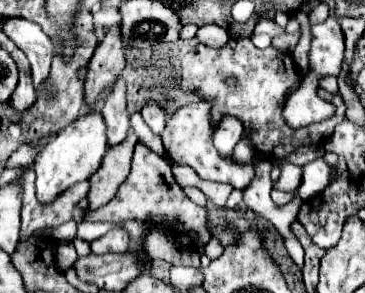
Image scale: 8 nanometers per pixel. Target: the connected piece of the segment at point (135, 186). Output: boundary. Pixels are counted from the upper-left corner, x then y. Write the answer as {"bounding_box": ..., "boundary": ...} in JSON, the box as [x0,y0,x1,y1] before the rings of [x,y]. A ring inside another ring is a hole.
{"bounding_box":[85,144,211,246],"boundary":[[[137,144],[135,152],[133,152],[133,162],[131,162],[131,172],[125,178],[125,182],[119,186],[119,192],[115,194],[115,198],[105,204],[99,210],[87,210],[85,220],[91,222],[121,222],[121,220],[149,220],[153,216],[159,216],[163,220],[175,220],[177,232],[181,236],[187,236],[189,232],[195,232],[197,240],[205,246],[211,240],[211,230],[207,224],[207,208],[201,208],[197,204],[193,204],[183,188],[177,184],[171,166],[159,156],[155,154],[151,148],[147,148],[145,144]]]}

